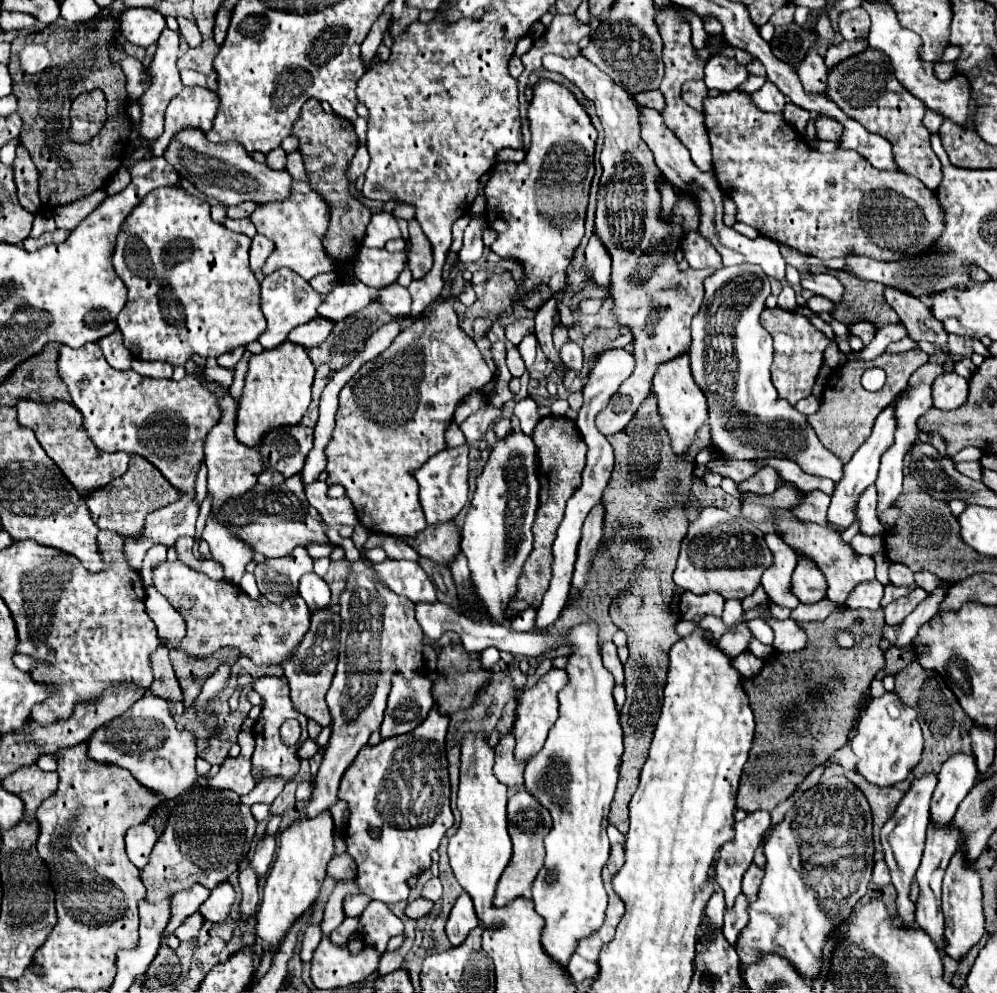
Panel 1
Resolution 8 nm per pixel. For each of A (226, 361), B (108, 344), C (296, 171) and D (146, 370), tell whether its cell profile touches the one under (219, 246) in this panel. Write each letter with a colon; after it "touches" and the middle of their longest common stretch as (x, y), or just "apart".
A: touches (228, 351)
B: touches (124, 343)
C: apart
D: touches (155, 360)

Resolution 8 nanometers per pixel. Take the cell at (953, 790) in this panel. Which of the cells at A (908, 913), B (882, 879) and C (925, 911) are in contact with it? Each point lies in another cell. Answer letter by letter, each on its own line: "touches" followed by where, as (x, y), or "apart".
A: touches (931, 798)
B: apart
C: touches (939, 829)

